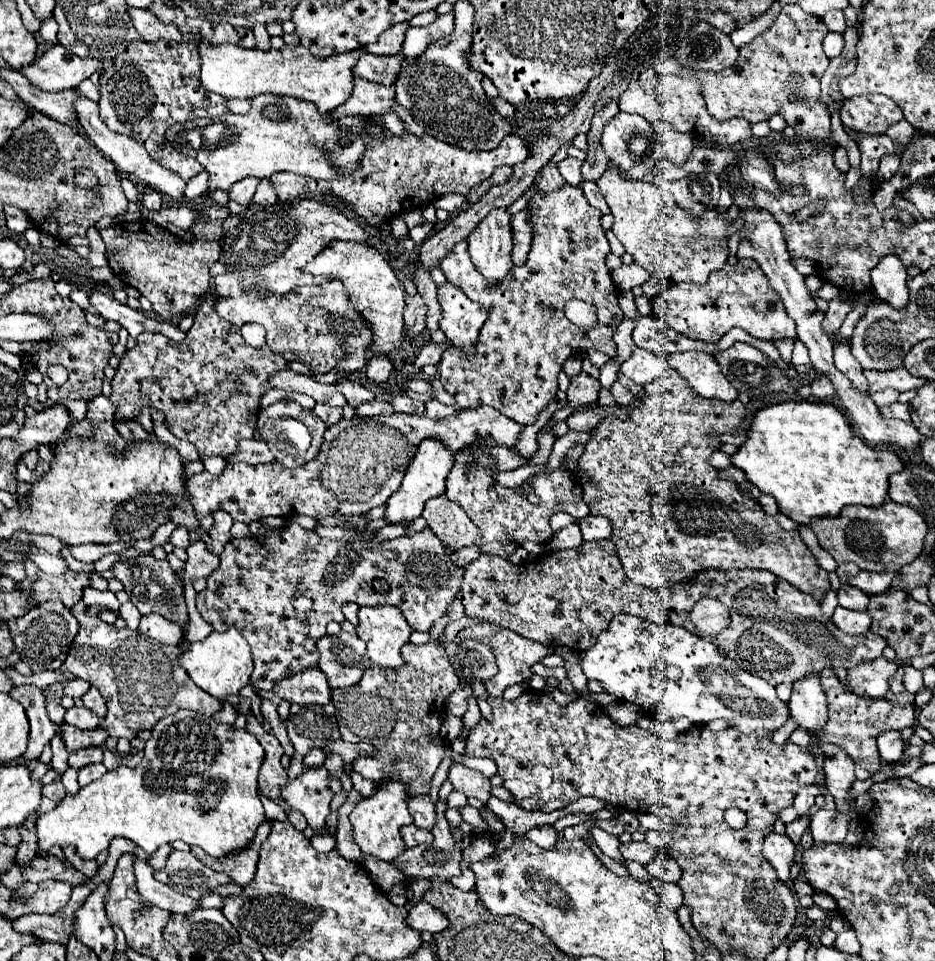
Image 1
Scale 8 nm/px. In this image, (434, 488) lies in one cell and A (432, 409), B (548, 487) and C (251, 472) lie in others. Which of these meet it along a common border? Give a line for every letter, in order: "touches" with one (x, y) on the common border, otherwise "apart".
A: apart
B: touches (449, 473)
C: touches (413, 458)

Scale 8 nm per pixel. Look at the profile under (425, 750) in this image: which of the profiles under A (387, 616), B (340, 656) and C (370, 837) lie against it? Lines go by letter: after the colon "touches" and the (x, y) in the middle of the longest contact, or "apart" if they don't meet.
A: touches (393, 667)
B: touches (356, 684)
C: touches (397, 780)

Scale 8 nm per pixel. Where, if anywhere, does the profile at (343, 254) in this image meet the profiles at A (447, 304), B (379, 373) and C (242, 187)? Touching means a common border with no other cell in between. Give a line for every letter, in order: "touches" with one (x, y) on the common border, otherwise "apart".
A: apart
B: touches (382, 353)
C: apart

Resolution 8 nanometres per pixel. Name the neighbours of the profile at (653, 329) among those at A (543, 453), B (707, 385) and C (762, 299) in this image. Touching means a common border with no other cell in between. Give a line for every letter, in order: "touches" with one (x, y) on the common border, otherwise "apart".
A: apart
B: touches (691, 350)
C: touches (706, 342)

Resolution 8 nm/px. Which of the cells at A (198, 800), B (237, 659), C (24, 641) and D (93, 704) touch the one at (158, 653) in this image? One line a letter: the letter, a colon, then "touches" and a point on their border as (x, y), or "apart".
A: touches (178, 710)
B: touches (193, 681)
C: touches (74, 636)
D: touches (103, 698)

